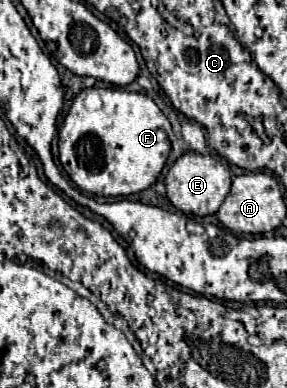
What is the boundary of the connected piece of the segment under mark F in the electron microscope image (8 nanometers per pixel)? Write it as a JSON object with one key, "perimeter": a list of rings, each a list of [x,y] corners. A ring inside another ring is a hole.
{"perimeter":[[[87,88],[75,96],[59,130],[59,160],[75,186],[95,196],[129,196],[149,188],[171,152],[171,124],[141,92]]]}

